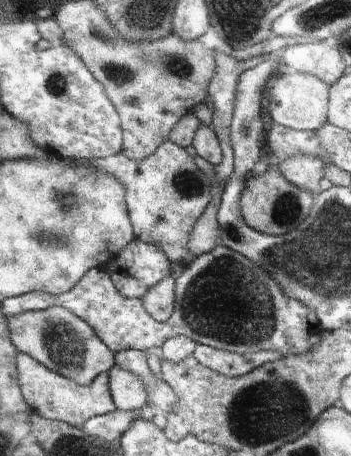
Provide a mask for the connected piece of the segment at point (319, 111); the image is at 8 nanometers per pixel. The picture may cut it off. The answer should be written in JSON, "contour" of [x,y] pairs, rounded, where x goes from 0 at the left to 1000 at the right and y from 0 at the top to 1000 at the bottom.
{"contour":[[[840,160],[840,164],[801,164],[795,173],[783,173],[778,191],[755,191],[752,208],[761,221],[769,221],[766,252],[783,272],[903,292],[932,265],[932,200],[937,200],[937,186],[915,173],[892,164]]]}

